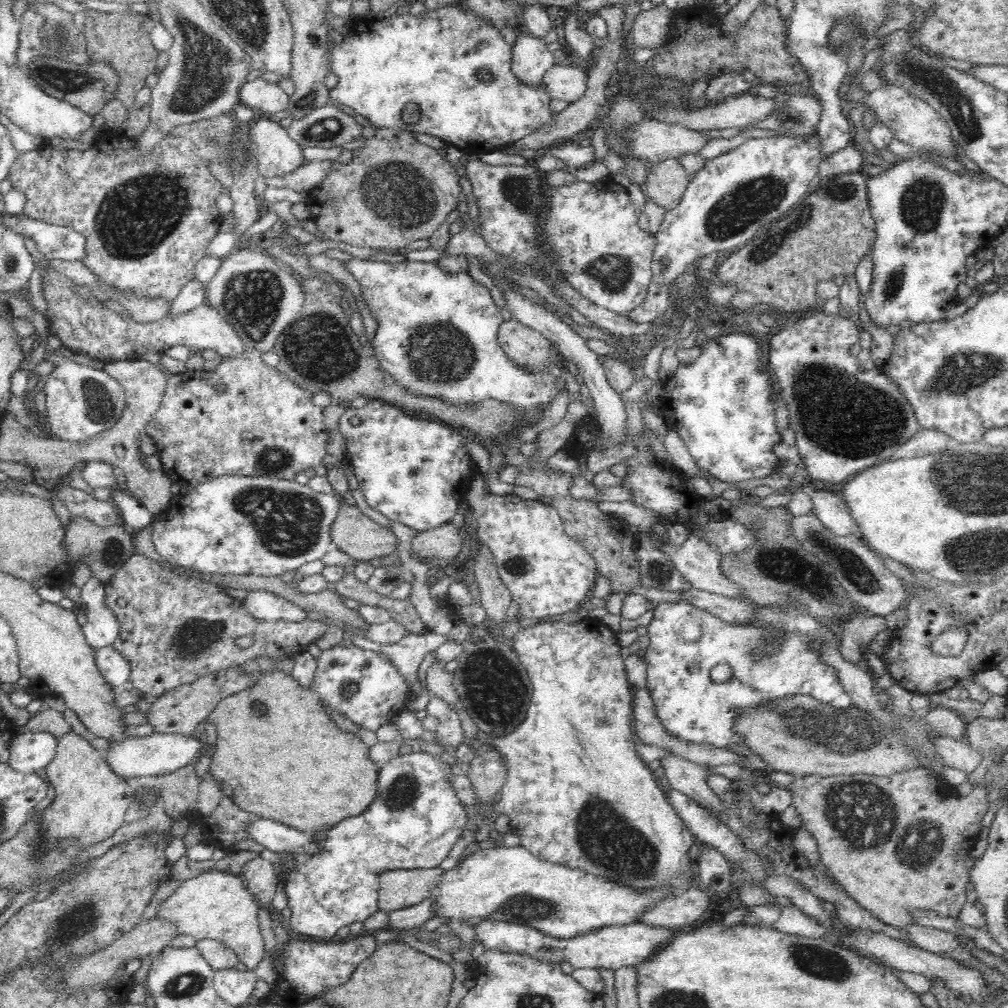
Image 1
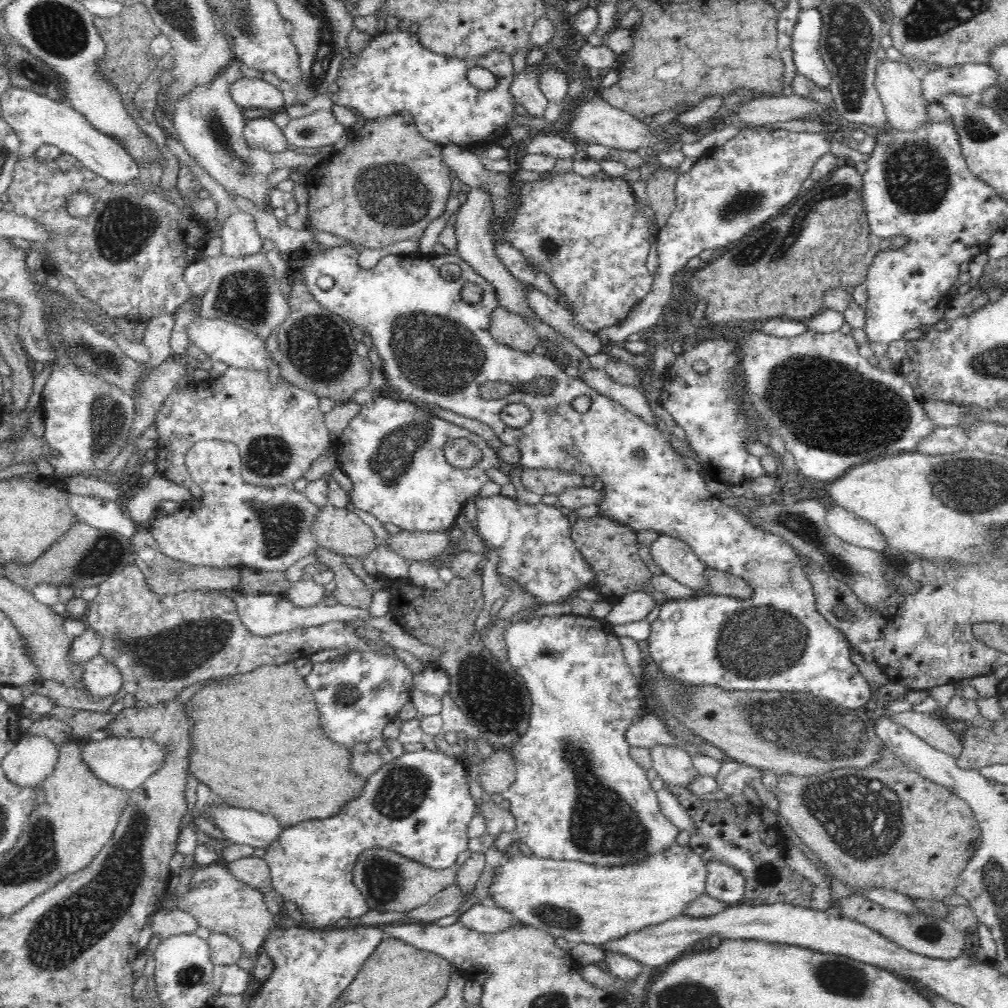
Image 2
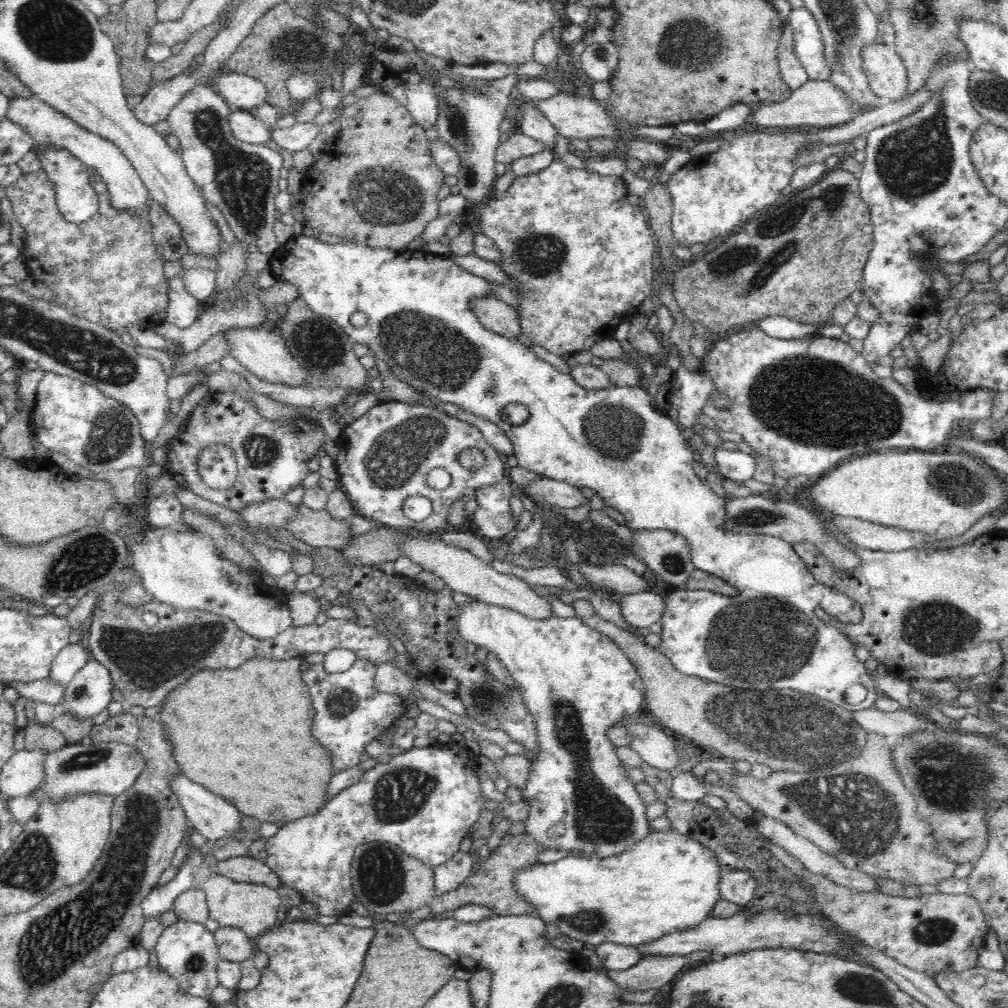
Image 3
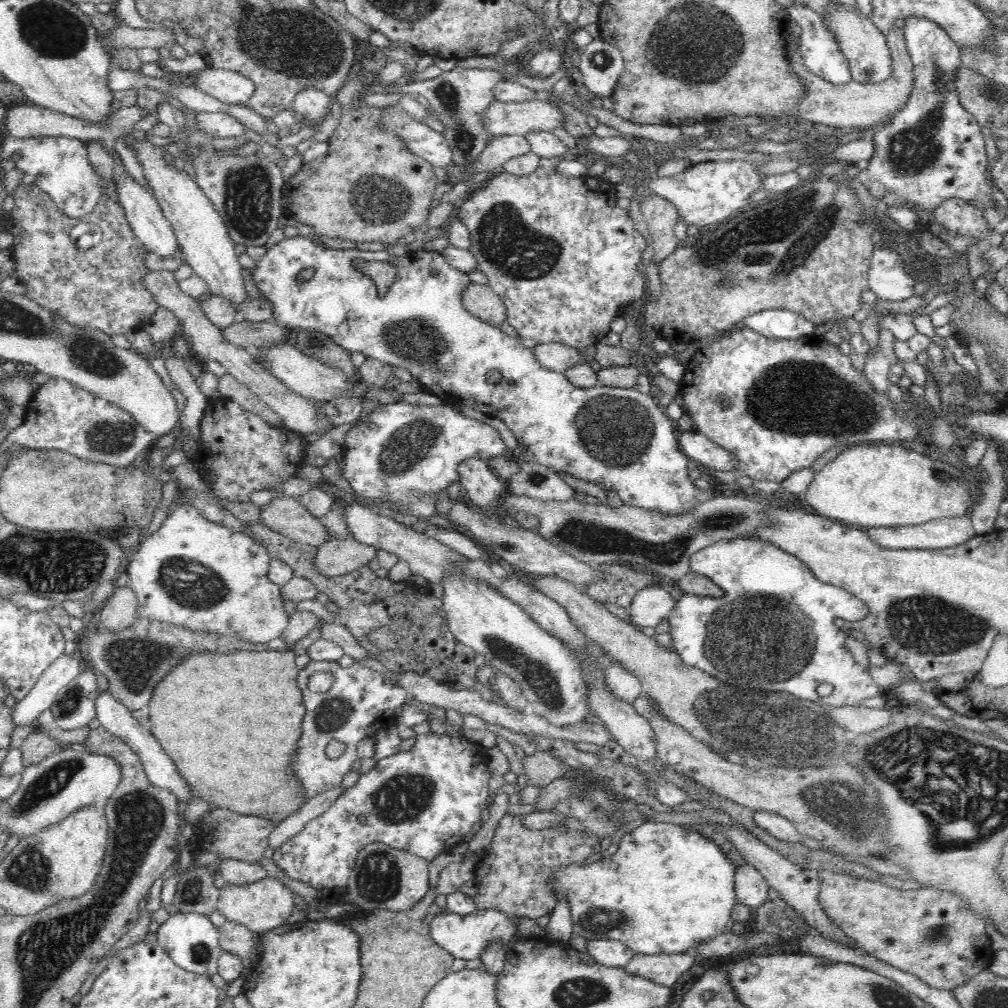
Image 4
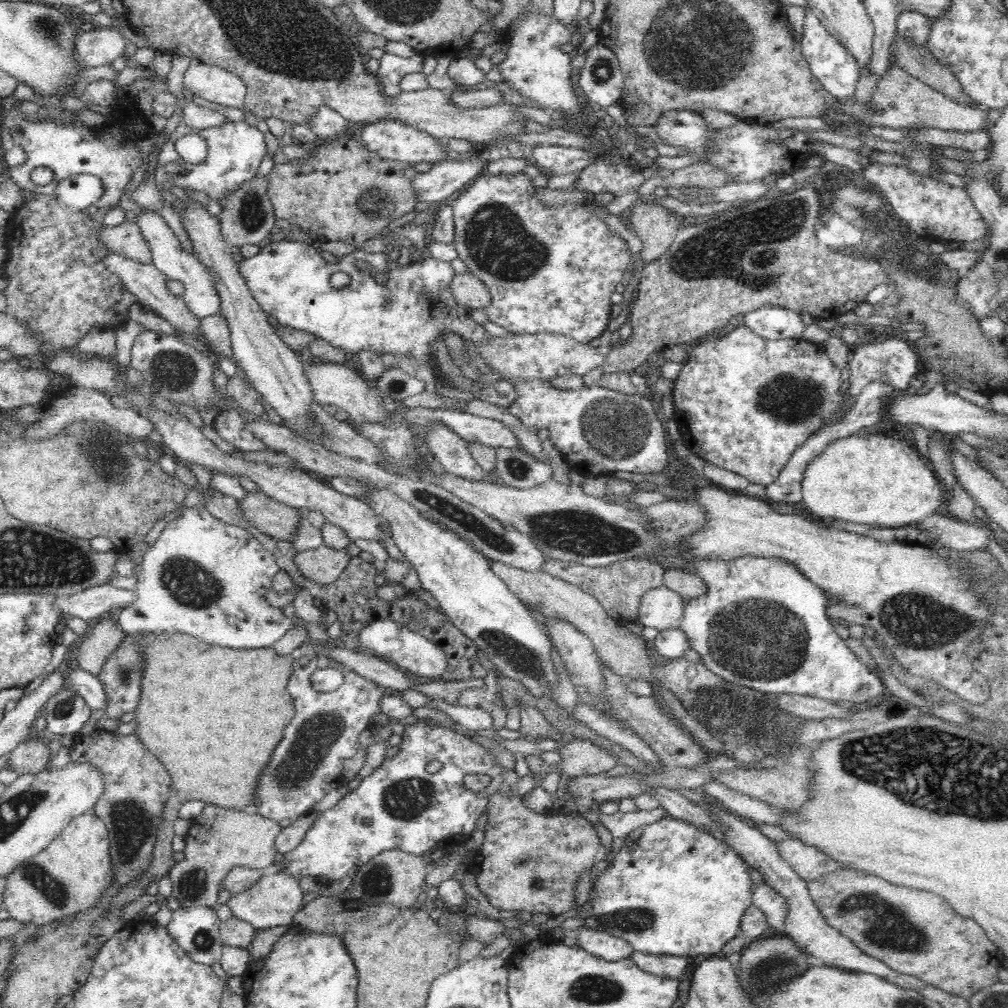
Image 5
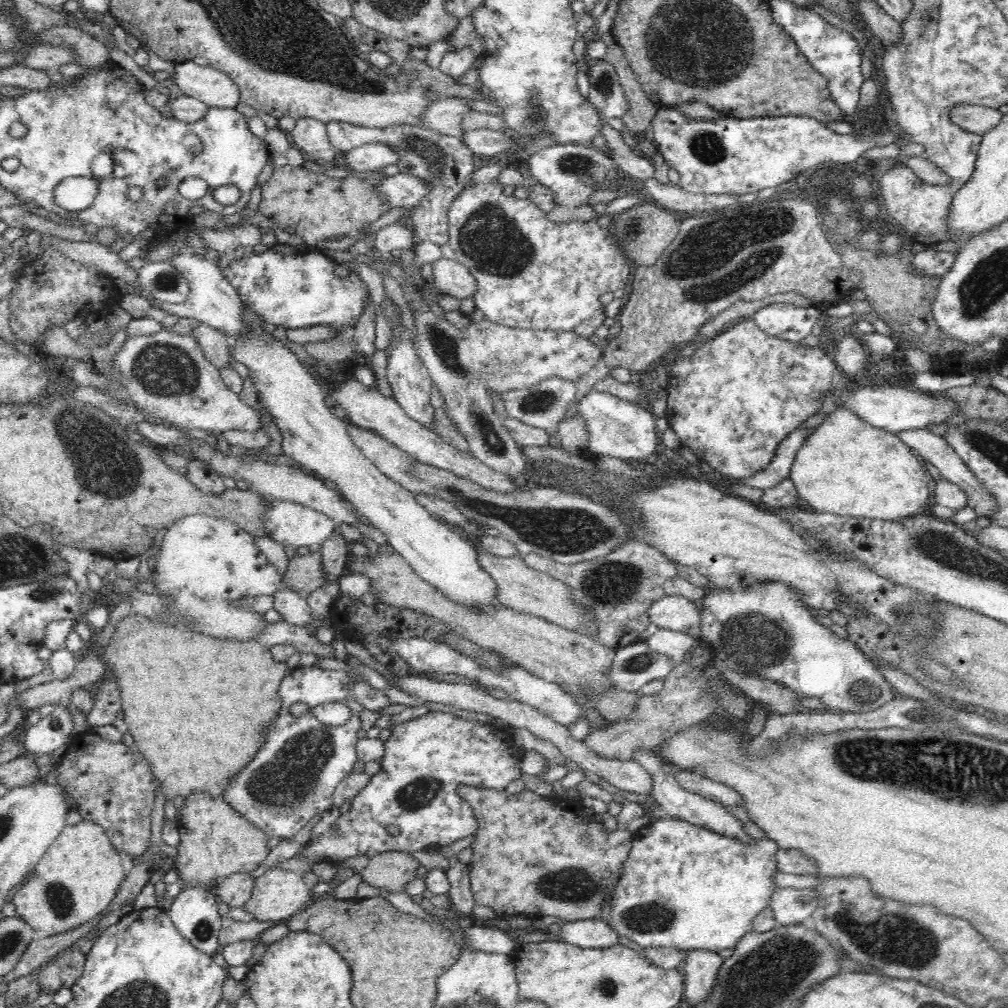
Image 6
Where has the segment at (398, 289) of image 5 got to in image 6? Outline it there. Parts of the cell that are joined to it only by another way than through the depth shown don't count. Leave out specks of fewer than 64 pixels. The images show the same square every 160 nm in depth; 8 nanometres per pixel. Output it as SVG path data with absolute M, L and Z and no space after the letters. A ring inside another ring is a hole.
M277 243L266 252L254 253L252 256L240 260L232 259L226 268L223 268L223 275L238 291L242 302L267 323L286 329L328 327L337 336L351 329L354 332L354 328L360 324L360 316L362 316L364 308L368 308L366 302L370 300L371 295L364 280L358 276L357 270L340 278L334 273L335 264L336 262L330 259L327 254L315 247L306 244L291 246L290 244Z

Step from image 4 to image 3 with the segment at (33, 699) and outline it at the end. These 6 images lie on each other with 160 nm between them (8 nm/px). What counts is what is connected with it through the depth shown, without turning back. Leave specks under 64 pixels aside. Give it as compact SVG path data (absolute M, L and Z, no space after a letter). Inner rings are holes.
M68 644L58 652L49 677L67 685L91 658L91 651L84 644Z

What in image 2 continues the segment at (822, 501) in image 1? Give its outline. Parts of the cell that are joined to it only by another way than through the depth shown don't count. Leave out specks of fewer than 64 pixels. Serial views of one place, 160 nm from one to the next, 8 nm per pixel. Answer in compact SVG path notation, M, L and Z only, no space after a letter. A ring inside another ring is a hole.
M827 501L827 511L825 512L827 525L832 532L842 540L856 544L860 547L872 550L887 552L883 536L866 519L861 519L856 513L849 511L836 502Z

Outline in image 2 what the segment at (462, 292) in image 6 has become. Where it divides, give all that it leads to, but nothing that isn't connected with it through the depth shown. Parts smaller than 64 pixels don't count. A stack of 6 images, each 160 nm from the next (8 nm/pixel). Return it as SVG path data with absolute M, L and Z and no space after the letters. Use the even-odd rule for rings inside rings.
M500 306L492 317L490 332L499 342L512 350L532 354L536 346L540 346L540 336L534 326L530 326L524 318L516 316Z

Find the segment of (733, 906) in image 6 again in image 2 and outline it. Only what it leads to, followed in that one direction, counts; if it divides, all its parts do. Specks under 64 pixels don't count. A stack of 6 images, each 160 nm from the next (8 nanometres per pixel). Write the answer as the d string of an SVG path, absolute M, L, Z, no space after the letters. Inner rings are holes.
M678 843L674 844L674 846L670 848L670 851L664 852L663 855L656 855L652 860L642 860L642 862L636 864L636 866L622 866L622 868L620 868L620 866L618 866L618 868L596 868L594 864L576 862L575 860L554 860L540 858L534 855L524 856L519 852L516 855L504 857L499 866L494 868L494 878L492 878L490 888L488 888L488 903L509 912L518 923L547 932L555 938L565 938L571 945L580 942L582 942L582 944L599 945L604 941L609 941L616 937L624 936L629 932L640 930L649 924L658 924L660 921L670 920L676 918L676 916L682 916L684 907L691 900L694 900L702 893L706 893L706 873L706 861L702 860L700 856L698 856L698 853L690 846L680 846Z

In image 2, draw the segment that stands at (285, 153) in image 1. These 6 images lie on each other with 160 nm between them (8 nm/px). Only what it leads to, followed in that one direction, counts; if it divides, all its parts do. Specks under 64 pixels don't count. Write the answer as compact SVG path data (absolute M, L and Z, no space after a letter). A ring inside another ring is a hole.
M272 118L248 119L243 131L247 143L264 152L278 155L278 152L286 152L290 148L284 131L272 121Z

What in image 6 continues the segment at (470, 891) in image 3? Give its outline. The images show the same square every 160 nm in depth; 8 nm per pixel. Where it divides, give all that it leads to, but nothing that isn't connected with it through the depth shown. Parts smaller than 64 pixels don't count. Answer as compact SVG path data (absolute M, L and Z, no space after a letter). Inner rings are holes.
M462 784L458 792L469 802L470 810L474 811L479 824L471 844L473 856L468 864L476 904L490 906L497 916L506 914L510 919L518 914L528 916L536 912L564 922L596 918L606 900L612 896L622 863L628 856L633 833L624 829L608 830L593 814L586 816L584 812L580 812L578 816L578 802L572 800L572 797L564 800L563 810L559 798L547 799L528 789L511 793L506 789Z

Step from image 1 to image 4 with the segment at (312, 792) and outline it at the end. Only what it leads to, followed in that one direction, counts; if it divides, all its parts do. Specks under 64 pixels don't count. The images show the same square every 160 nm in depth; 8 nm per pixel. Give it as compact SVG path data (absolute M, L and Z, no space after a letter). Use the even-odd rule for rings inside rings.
M292 649L267 652L237 651L230 655L196 653L173 672L170 672L168 677L154 690L152 701L145 712L152 724L150 731L160 741L164 752L174 761L180 775L191 785L192 791L198 793L198 798L214 803L218 807L228 808L243 815L266 818L275 823L286 820L290 815L295 815L306 804L309 798L305 785L297 777L296 772L292 770L292 762L296 758L286 758L286 756L292 756L296 752L296 742L300 740L302 722L307 712L304 705L304 693L298 685L299 671L296 668L296 657Z

